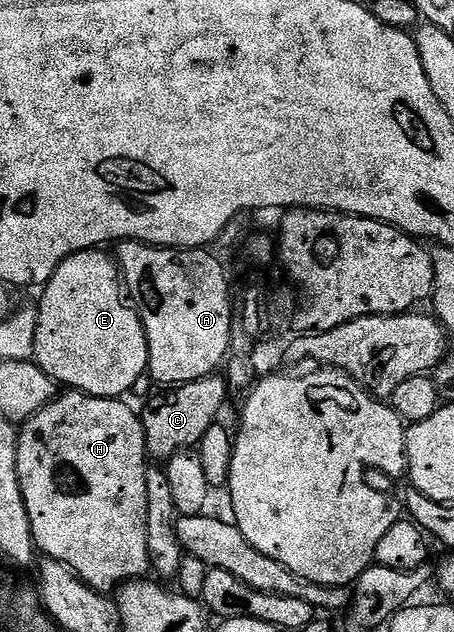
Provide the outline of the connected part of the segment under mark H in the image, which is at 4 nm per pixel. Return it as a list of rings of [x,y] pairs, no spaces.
[[[64,392],[53,398],[50,404],[46,404],[34,417],[19,427],[16,447],[18,448],[16,467],[18,468],[20,491],[24,497],[26,512],[30,520],[32,539],[36,541],[36,549],[43,557],[53,558],[66,564],[91,590],[97,592],[115,591],[124,583],[143,579],[149,573],[150,567],[146,552],[146,520],[147,472],[150,467],[150,455],[144,435],[144,424],[137,411],[135,414],[120,398],[99,398],[79,392]]]

